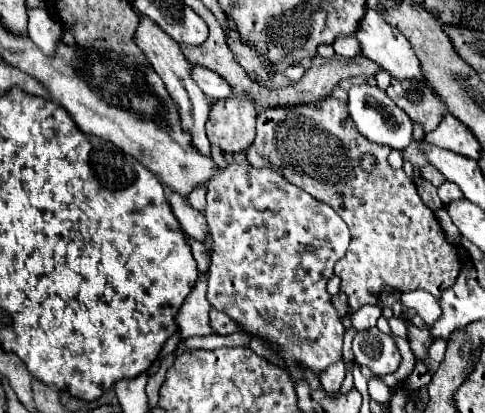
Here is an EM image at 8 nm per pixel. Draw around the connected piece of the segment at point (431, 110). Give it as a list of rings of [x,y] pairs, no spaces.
[[[392,78],[386,94],[412,118],[412,122],[420,124],[424,132],[436,130],[446,114],[446,106],[438,94],[434,94],[434,90],[422,80]]]

